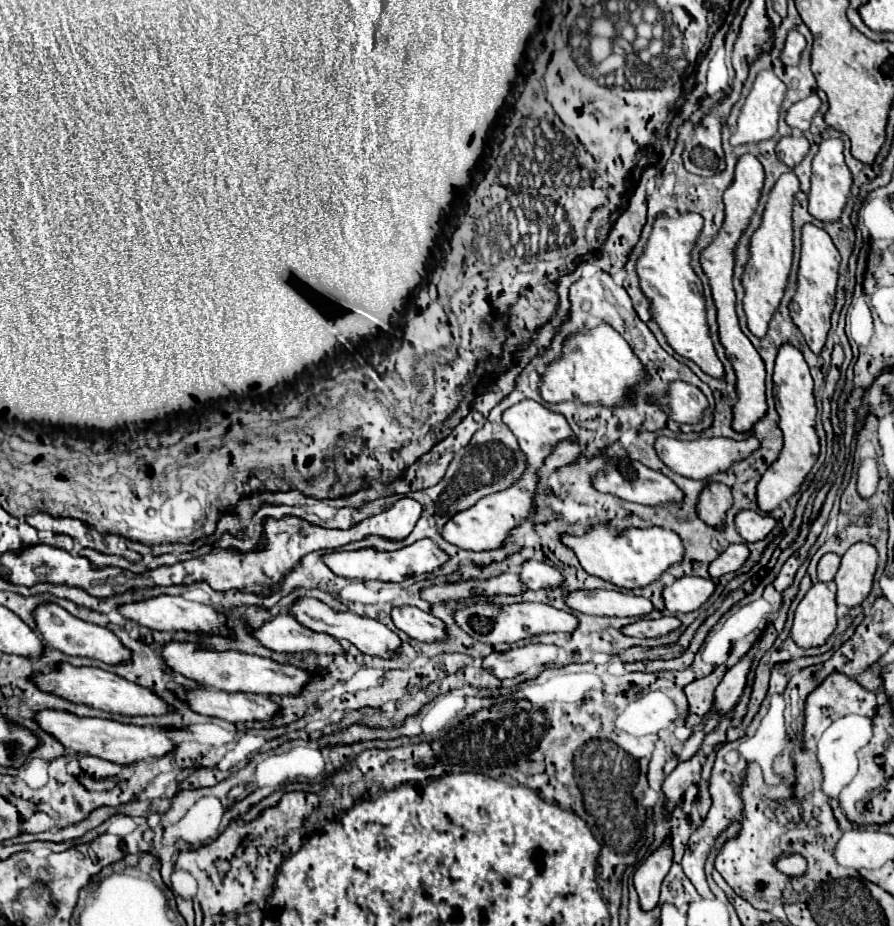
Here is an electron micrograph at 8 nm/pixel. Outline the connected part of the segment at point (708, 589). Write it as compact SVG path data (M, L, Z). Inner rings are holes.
M684 576L678 578L674 584L664 588L664 602L666 608L676 612L694 612L698 610L716 590L716 584L712 580L704 580L698 576Z

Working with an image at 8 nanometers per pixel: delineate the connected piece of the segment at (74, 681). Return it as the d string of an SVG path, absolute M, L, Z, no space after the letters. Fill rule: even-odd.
M58 664L50 674L36 674L34 682L44 690L52 692L56 696L62 696L70 702L76 704L86 704L98 710L106 710L112 714L122 714L122 716L162 716L174 710L168 702L164 702L158 694L154 694L150 688L138 686L134 682L128 682L108 670L100 668L76 668L70 664Z

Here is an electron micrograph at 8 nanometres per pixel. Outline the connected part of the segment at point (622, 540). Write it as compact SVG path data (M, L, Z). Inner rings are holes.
M598 524L584 536L564 534L562 542L574 550L582 568L588 574L598 576L598 578L602 578L618 588L626 588L626 590L644 588L644 586L652 584L672 564L678 564L684 560L684 546L682 546L680 536L676 536L676 532L672 532L672 530L664 530L658 526L644 528L644 530L628 528L618 534L618 532L610 530L606 524Z

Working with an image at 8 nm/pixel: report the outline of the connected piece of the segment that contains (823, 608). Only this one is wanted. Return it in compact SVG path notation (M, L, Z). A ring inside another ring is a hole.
M818 582L798 604L790 636L800 648L822 646L836 630L836 622L836 584Z

